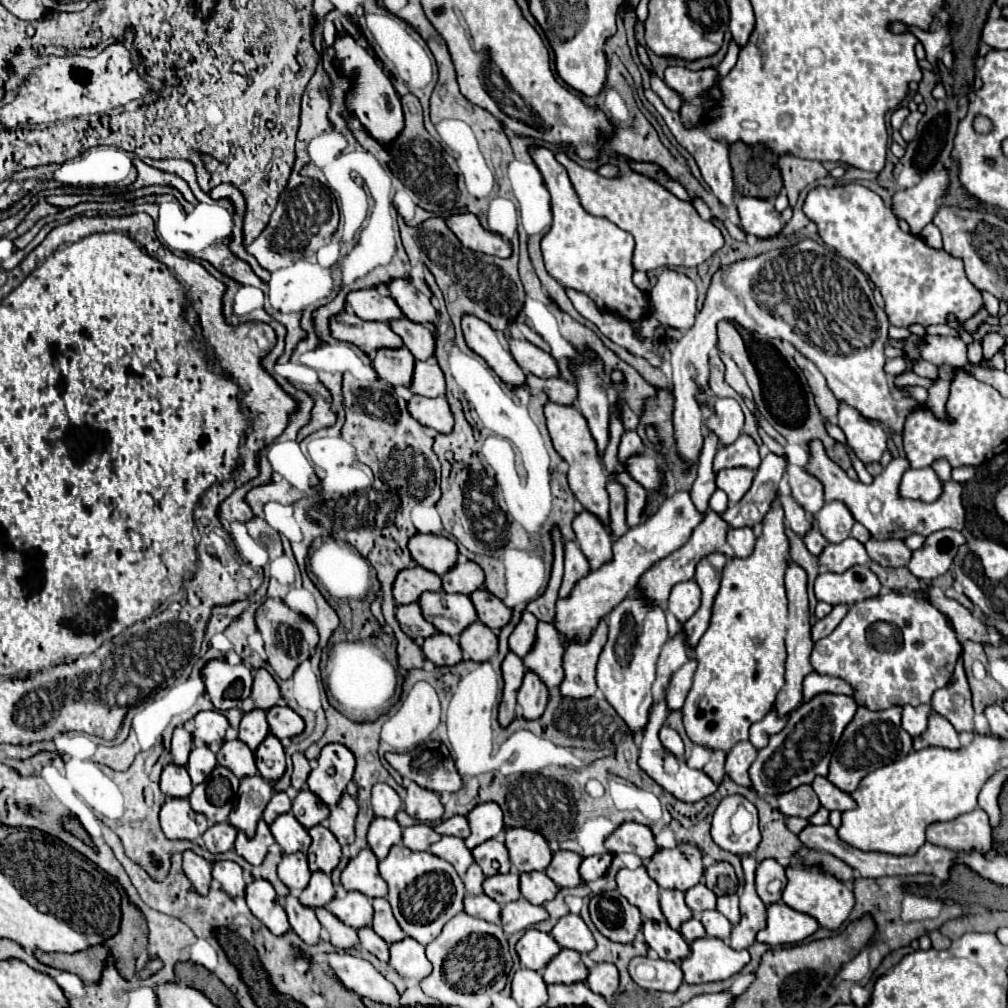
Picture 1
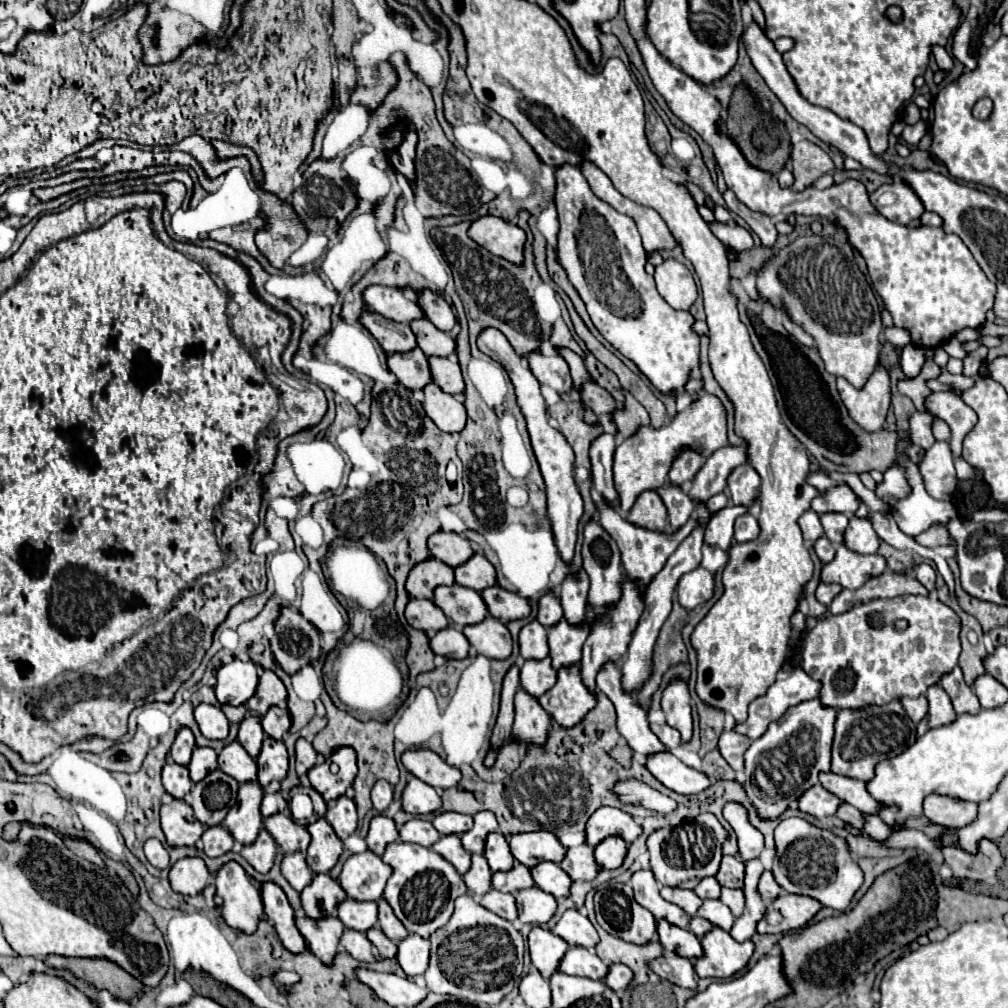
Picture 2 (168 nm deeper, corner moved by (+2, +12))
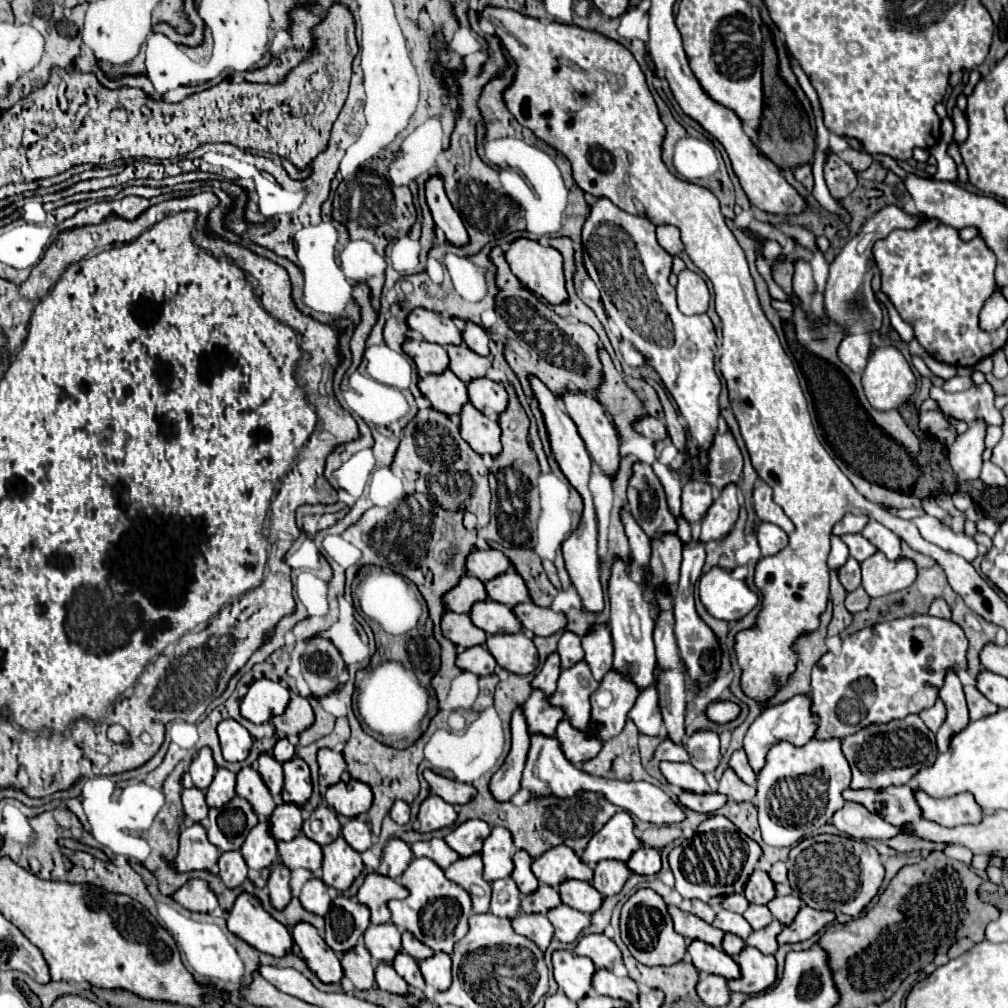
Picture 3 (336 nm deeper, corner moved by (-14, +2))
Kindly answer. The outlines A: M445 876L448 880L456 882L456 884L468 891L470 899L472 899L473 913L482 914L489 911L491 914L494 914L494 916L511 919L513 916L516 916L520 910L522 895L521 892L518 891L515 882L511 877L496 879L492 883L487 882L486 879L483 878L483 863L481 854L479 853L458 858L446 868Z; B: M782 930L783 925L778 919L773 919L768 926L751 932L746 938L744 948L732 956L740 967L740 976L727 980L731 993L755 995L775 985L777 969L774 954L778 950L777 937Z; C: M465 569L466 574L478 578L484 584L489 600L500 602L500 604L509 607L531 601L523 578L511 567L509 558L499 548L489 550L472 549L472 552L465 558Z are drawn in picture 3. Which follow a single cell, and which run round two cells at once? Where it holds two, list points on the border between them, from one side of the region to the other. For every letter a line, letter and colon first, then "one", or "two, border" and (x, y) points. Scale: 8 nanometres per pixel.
A: two, border (491, 883), (490, 897), (489, 910)
B: two, border (745, 945), (752, 945), (765, 954), (773, 955)
C: two, border (511, 568), (496, 575), (482, 582)

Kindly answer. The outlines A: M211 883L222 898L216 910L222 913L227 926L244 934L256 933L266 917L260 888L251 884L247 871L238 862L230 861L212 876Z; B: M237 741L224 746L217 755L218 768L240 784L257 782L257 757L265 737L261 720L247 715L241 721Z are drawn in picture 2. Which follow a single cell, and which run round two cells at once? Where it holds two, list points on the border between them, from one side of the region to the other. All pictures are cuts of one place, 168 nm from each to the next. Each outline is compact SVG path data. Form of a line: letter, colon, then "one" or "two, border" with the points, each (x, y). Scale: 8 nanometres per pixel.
A: one
B: two, border (237, 740), (241, 747), (256, 761)

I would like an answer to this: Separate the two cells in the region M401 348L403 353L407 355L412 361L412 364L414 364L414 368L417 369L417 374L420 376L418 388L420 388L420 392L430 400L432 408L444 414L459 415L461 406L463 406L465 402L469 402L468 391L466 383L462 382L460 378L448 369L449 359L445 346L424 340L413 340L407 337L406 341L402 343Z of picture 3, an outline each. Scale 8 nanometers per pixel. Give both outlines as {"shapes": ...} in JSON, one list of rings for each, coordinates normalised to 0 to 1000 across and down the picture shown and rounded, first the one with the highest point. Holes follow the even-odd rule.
{"shapes":[[[[404,334],[398,345],[411,361],[417,374],[424,371],[436,371],[437,368],[444,366],[445,356],[441,343]]],[[[446,366],[417,374],[415,385],[427,397],[429,405],[440,411],[455,412],[457,403],[465,399],[462,380]]]]}

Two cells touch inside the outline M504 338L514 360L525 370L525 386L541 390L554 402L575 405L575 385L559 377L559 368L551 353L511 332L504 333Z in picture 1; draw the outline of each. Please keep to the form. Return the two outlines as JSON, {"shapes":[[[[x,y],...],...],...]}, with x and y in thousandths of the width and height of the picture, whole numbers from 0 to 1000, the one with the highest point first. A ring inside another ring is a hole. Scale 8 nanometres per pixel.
{"shapes":[[[[507,329],[500,330],[500,335],[504,339],[510,357],[518,367],[536,375],[555,374],[555,365],[547,350]]],[[[521,368],[521,383],[537,387],[543,396],[550,399],[568,402],[571,400],[570,382],[556,374],[536,375]]]]}

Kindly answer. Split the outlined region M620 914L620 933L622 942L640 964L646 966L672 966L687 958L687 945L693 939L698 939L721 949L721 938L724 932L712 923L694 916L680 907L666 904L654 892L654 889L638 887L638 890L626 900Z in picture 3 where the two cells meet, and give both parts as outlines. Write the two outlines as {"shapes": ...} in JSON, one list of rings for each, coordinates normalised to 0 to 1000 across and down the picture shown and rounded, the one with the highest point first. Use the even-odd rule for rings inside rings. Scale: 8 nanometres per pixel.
{"shapes":[[[[633,880],[621,893],[615,907],[615,926],[617,935],[635,956],[641,958],[667,958],[682,950],[682,934],[670,925],[664,911],[662,897],[649,885],[649,882]]],[[[662,897],[662,904],[670,925],[675,927],[683,937],[688,932],[692,932],[715,941],[715,931],[718,930],[716,923],[667,897]]]]}

